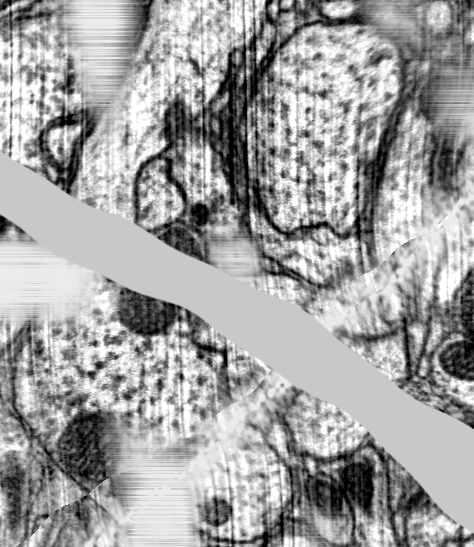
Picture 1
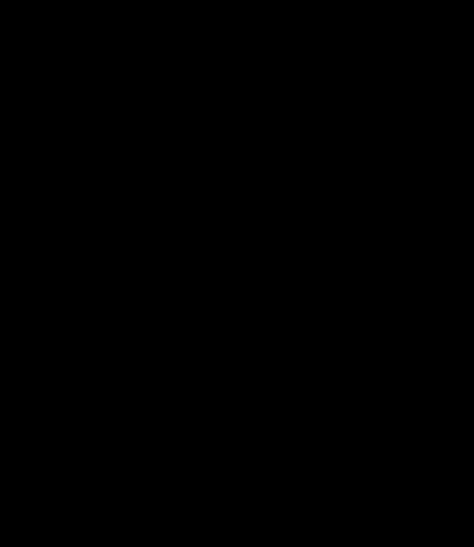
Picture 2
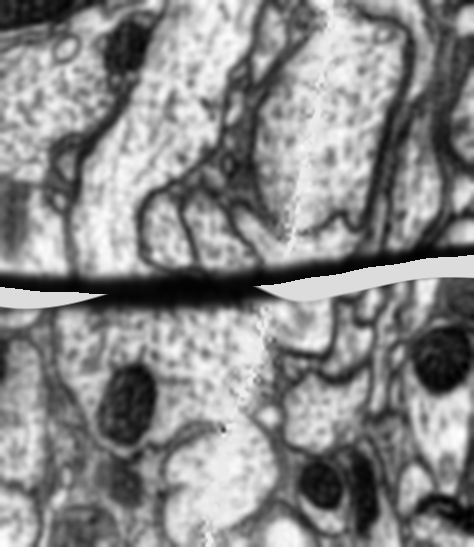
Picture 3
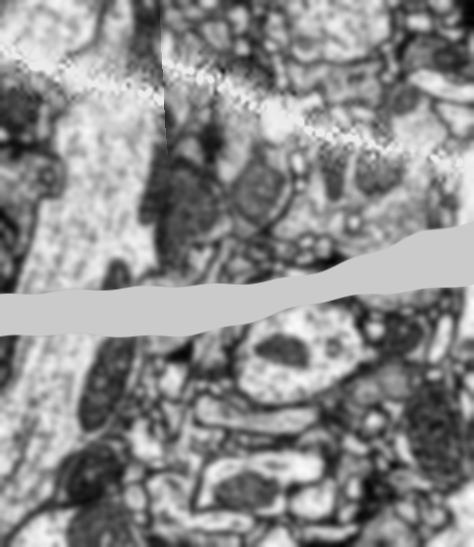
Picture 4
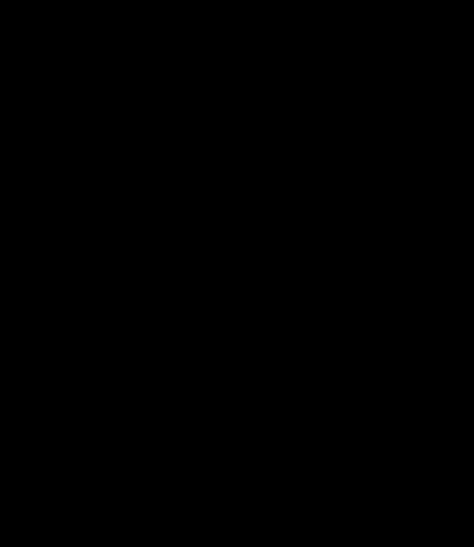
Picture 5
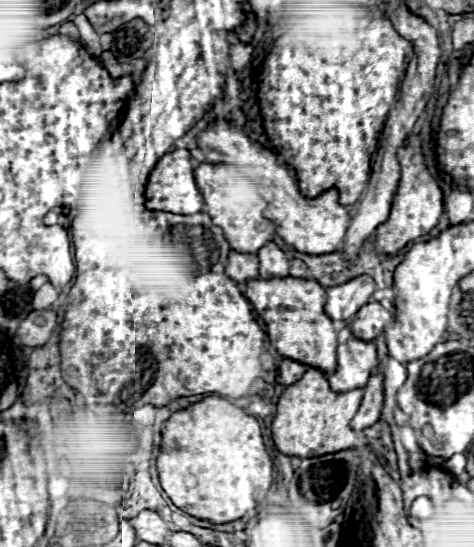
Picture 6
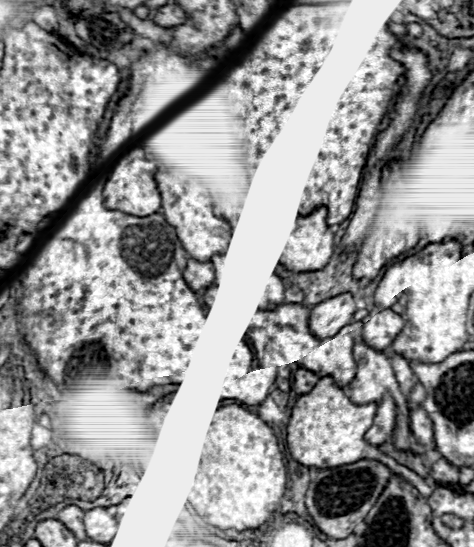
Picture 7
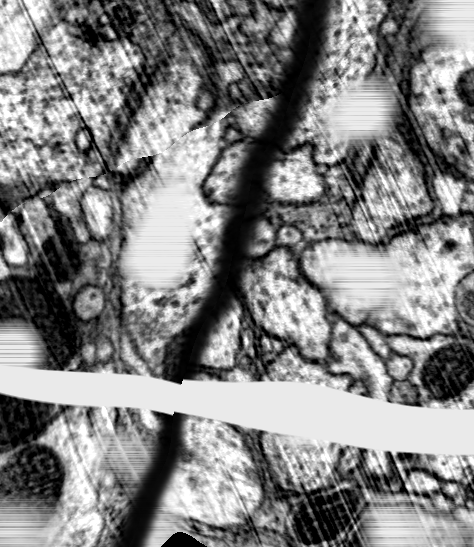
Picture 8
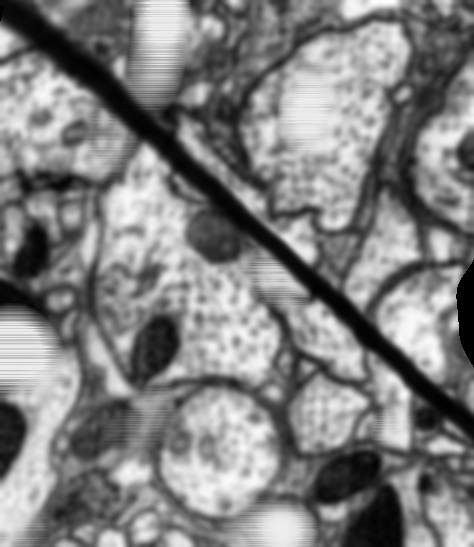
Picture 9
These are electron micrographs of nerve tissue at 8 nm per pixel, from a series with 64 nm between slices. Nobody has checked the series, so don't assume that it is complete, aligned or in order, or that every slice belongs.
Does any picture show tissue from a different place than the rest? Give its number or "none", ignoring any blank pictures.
4

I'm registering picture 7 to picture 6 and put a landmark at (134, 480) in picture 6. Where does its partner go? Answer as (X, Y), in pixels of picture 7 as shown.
(118, 470)

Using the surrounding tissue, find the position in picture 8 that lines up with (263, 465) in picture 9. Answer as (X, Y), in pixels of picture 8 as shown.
(241, 486)

